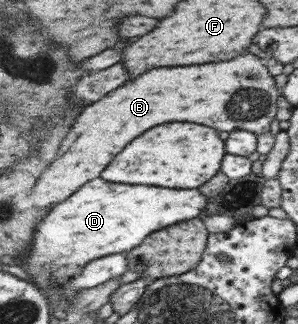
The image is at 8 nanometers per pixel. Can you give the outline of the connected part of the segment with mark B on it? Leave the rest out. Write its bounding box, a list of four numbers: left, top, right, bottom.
[16,51,280,211]

